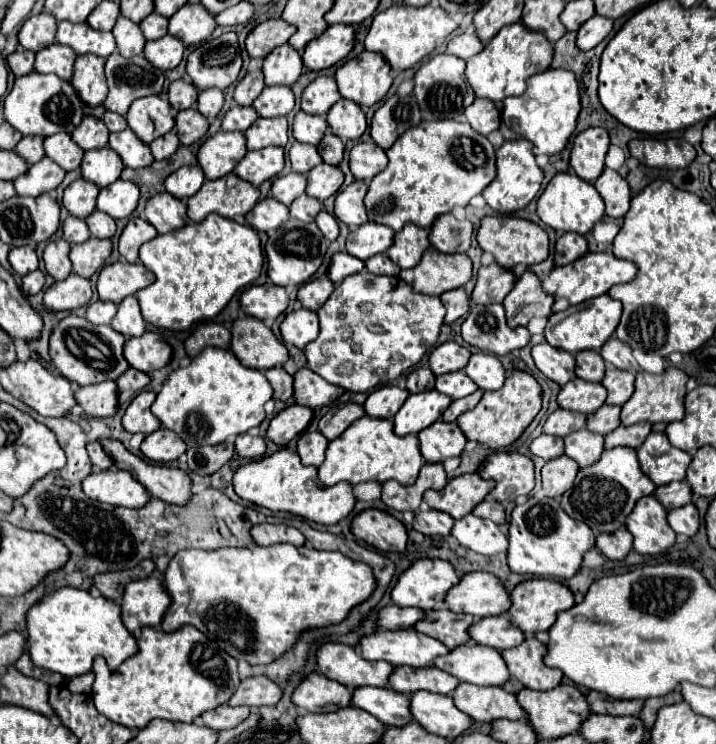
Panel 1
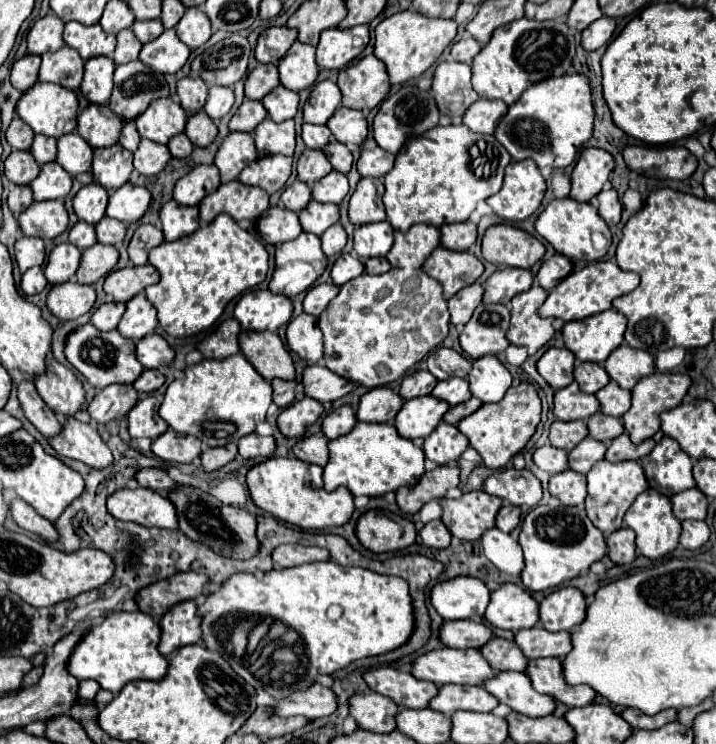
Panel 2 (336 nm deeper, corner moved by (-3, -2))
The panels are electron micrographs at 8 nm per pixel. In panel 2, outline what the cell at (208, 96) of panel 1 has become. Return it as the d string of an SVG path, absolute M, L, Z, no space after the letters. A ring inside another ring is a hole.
M209 87L209 97L203 107L203 111L213 119L219 121L223 115L227 115L233 107L233 89L231 87Z

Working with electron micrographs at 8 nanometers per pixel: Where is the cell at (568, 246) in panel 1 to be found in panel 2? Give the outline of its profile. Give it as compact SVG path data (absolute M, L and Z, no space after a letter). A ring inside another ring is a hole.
M555 253L551 259L547 259L547 261L541 265L541 269L539 269L539 273L537 273L537 279L539 279L539 283L541 283L541 287L543 287L545 291L551 291L551 289L553 289L561 279L565 279L571 271L573 271L573 263L571 263L565 255Z

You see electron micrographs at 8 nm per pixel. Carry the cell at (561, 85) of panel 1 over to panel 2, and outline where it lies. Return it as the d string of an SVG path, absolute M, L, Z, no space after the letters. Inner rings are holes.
M573 73L573 75L561 75L561 77L549 77L545 81L533 83L517 103L509 105L507 115L499 121L495 129L495 139L509 151L509 155L515 161L521 159L533 159L539 167L555 167L563 169L573 163L577 151L589 141L593 133L593 105L591 105L591 89L589 89L589 79L585 75Z

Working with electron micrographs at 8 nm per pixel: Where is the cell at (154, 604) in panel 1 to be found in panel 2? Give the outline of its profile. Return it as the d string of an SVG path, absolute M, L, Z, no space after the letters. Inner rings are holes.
M187 599L173 605L169 611L161 615L159 619L159 627L161 627L159 653L161 655L169 655L177 647L201 641L201 629L199 629L199 619L195 609L197 609L195 601Z

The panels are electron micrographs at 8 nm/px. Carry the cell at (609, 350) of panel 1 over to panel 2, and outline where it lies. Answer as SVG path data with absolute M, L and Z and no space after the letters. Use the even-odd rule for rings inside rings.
M627 343L619 345L603 363L605 371L613 381L619 383L623 389L633 389L637 381L645 375L655 373L653 357L645 351L637 351Z

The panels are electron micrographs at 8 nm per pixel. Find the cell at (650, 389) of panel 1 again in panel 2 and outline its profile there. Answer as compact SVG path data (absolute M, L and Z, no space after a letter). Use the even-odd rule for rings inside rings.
M653 373L649 377L641 379L631 391L631 395L633 395L631 409L621 417L623 419L623 427L629 433L631 441L633 443L641 443L643 439L653 437L659 431L659 423L661 423L659 415L663 411L667 411L667 409L677 407L683 401L683 397L685 397L689 387L691 387L691 377L683 375L683 373Z

